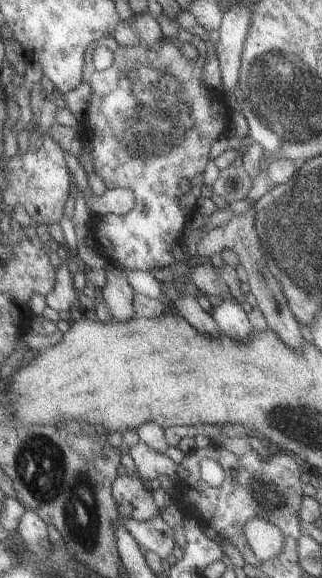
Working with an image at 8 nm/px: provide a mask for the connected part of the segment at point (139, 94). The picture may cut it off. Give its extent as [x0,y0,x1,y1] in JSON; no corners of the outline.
[81,27,230,271]

